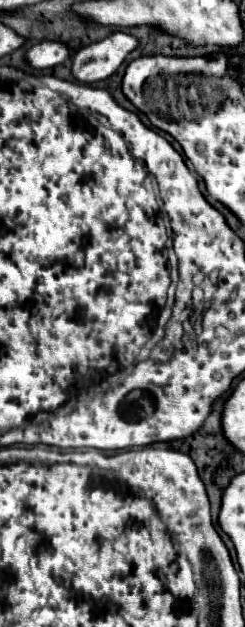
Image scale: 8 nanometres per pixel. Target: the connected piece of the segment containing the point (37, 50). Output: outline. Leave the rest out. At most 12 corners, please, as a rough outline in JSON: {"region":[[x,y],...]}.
{"region":[[44,41],[26,53],[34,69],[48,69],[70,59],[70,47]]}

